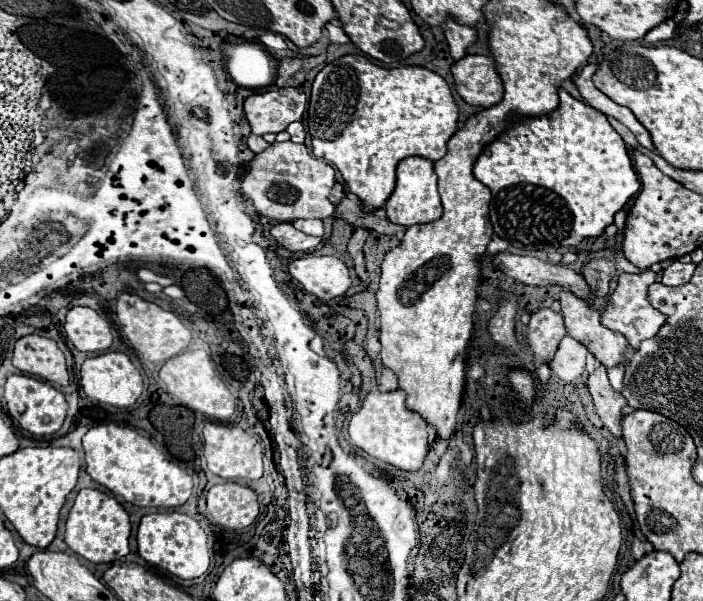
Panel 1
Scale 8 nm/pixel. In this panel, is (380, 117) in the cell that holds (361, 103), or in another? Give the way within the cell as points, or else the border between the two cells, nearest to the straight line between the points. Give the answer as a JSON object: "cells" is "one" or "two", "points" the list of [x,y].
{"cells":"one","points":[[370,115]]}

